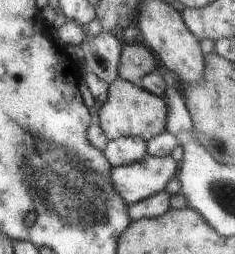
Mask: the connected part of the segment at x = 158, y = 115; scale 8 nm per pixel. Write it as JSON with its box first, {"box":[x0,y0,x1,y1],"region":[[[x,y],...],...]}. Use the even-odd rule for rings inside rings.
{"box":[98,78,168,142],"region":[[[117,78],[108,87],[108,96],[98,111],[99,125],[109,140],[124,137],[138,137],[148,142],[166,129],[168,107],[164,99],[149,93],[130,81]]]}

